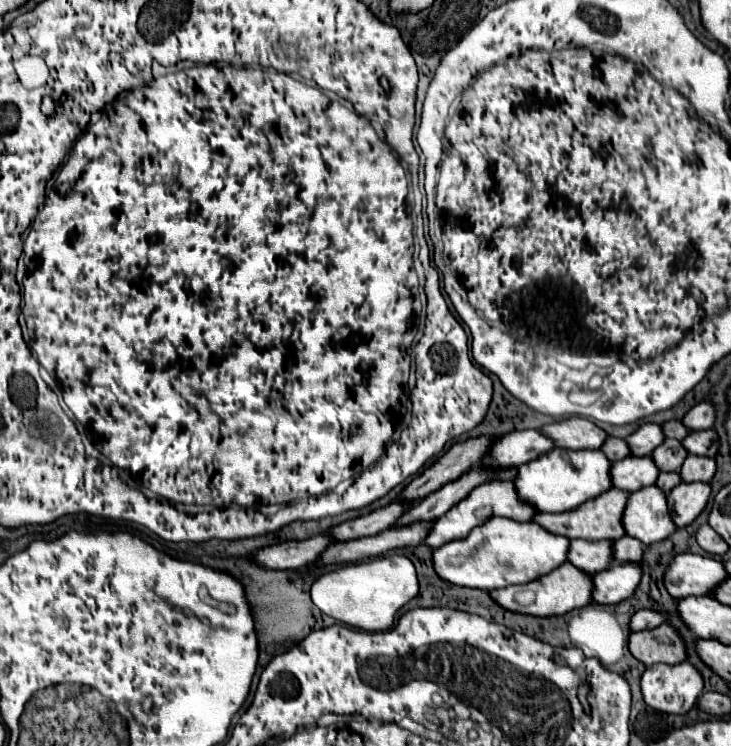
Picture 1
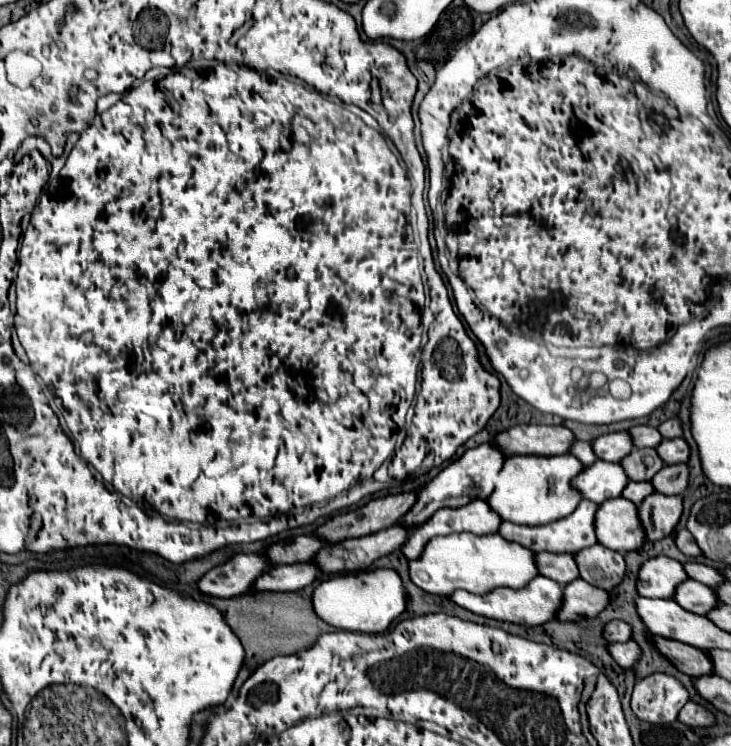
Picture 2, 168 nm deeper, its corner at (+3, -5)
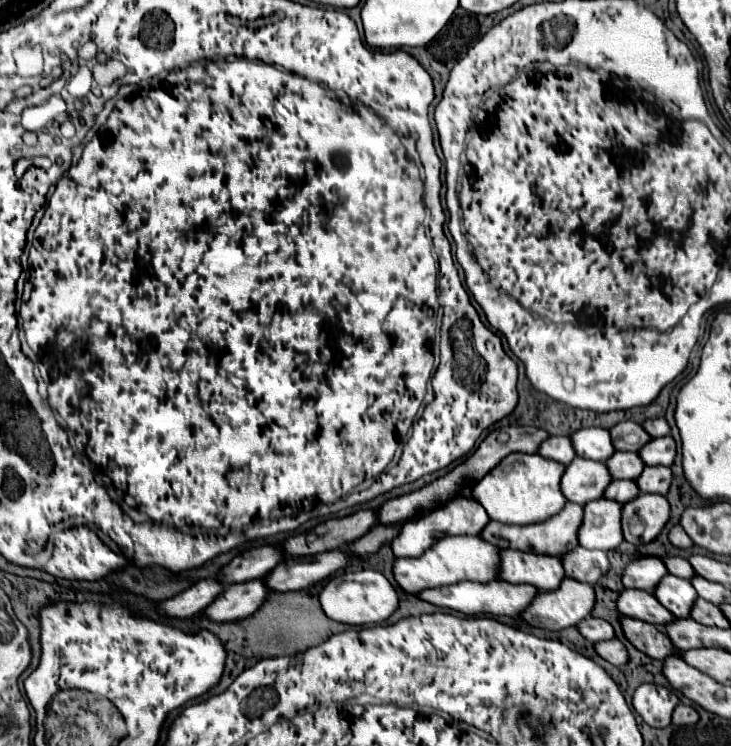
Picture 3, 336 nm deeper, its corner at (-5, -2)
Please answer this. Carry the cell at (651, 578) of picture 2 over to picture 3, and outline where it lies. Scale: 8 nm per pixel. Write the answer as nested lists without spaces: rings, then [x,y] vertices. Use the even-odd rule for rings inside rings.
[[[646,555],[640,559],[634,559],[622,573],[622,583],[624,587],[634,587],[634,589],[644,589],[644,591],[652,591],[658,581],[666,575],[666,567],[662,563],[662,559]]]

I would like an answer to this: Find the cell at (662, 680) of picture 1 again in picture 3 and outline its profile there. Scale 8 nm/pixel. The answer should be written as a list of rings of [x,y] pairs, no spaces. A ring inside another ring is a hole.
[[[640,685],[634,691],[632,705],[650,727],[668,727],[670,715],[678,705],[678,695],[660,685]]]

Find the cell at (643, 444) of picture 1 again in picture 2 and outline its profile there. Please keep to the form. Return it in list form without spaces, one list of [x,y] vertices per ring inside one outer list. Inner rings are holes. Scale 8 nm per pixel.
[[[616,432],[616,434],[606,434],[602,438],[596,438],[592,446],[594,450],[598,450],[600,460],[622,462],[622,458],[626,458],[634,450],[634,440],[626,432]]]

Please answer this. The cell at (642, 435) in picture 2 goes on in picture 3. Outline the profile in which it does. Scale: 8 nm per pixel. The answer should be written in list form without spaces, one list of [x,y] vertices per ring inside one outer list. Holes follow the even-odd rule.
[[[634,421],[618,423],[608,431],[616,451],[638,451],[646,441],[650,441],[650,435],[646,435],[646,431],[642,431],[642,427]]]

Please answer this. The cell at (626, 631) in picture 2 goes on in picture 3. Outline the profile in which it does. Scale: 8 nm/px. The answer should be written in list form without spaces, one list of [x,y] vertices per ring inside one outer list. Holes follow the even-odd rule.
[[[590,615],[578,623],[578,631],[590,643],[612,639],[614,637],[614,629],[612,629],[612,625],[608,621],[596,619],[596,617],[590,617]]]

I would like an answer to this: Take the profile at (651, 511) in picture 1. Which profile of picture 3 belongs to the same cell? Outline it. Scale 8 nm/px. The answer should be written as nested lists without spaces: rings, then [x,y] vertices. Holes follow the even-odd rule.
[[[596,499],[584,505],[584,521],[578,529],[578,545],[584,549],[612,551],[622,543],[622,505],[610,499]]]

